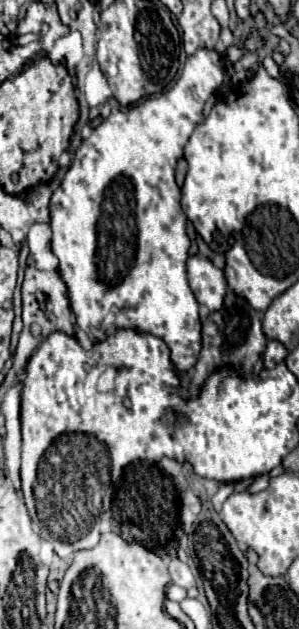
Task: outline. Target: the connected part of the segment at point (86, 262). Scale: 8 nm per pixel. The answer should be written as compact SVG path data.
M197 50L185 62L181 78L169 92L151 96L143 100L143 104L139 102L127 110L111 112L111 116L81 142L71 168L49 202L53 232L51 250L59 258L59 276L67 286L69 306L77 316L79 328L85 328L87 324L99 324L109 308L117 306L121 310L121 326L131 326L141 334L153 334L169 346L171 362L181 380L189 378L189 372L199 358L201 320L199 304L187 282L187 216L179 204L181 190L175 184L175 166L183 156L183 146L189 140L193 128L203 120L205 100L219 88L223 76L223 56L209 50Z

